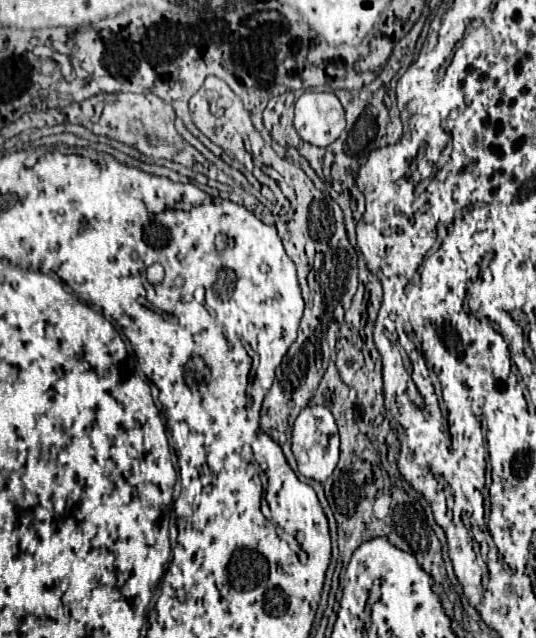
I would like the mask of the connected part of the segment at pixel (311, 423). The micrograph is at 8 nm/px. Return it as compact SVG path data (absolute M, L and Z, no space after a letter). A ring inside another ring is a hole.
M308 404L296 418L292 428L292 452L298 462L298 472L316 482L324 482L338 464L338 426L332 412L326 406Z

